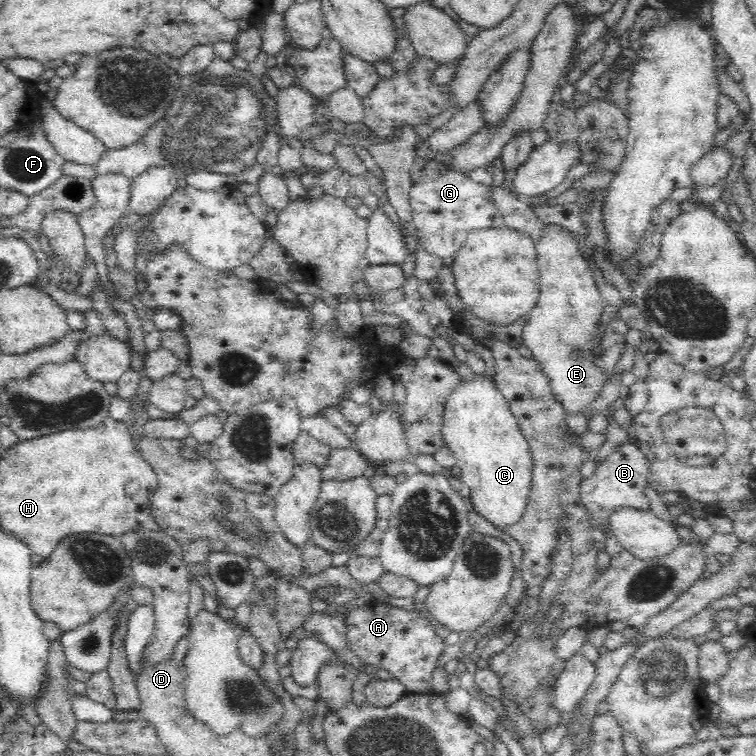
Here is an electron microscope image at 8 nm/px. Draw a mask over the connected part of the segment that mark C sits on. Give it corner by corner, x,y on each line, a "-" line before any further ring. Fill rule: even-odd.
480,374
472,380
463,380
461,377
461,382
444,400
441,434
445,447
448,447
456,457
457,466
461,470
459,478
471,488
471,502
474,509
488,517
488,520
497,527
518,521
520,515
524,513
531,490
533,454
515,414
511,412
508,399
504,397
496,382

